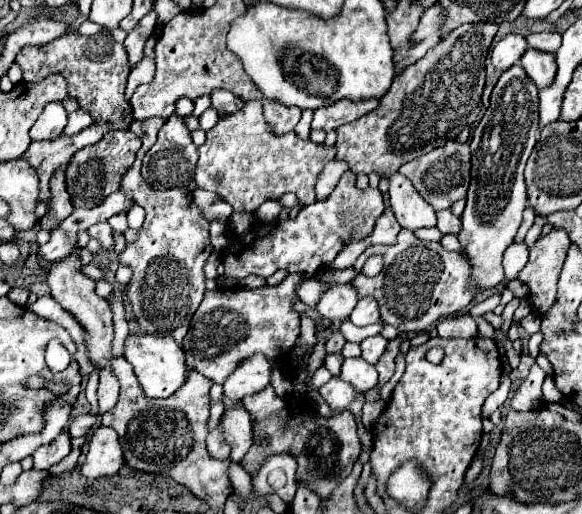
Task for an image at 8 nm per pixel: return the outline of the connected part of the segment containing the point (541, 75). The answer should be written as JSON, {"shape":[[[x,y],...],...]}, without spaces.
{"shape":[[[528,49],[518,63],[526,69],[528,77],[536,83],[538,89],[550,87],[550,83],[554,81],[554,71],[556,71],[554,53],[542,53],[538,49]]]}

